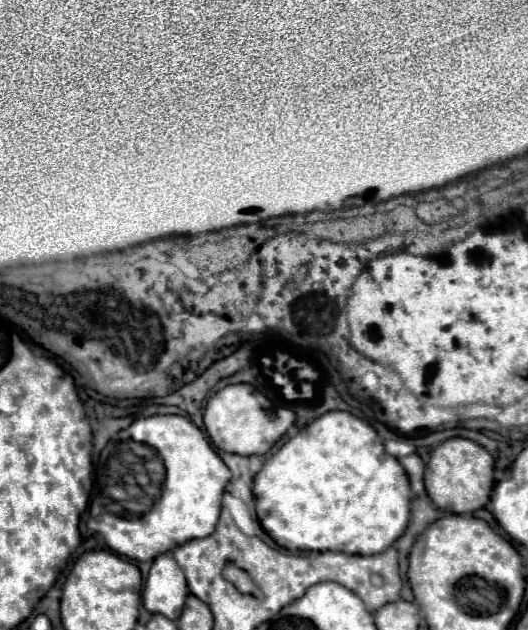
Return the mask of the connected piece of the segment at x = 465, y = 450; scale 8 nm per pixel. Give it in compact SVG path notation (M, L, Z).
M450 438L432 450L430 462L426 466L426 492L430 500L444 512L470 514L484 508L490 500L494 488L494 458L488 450L474 440Z

